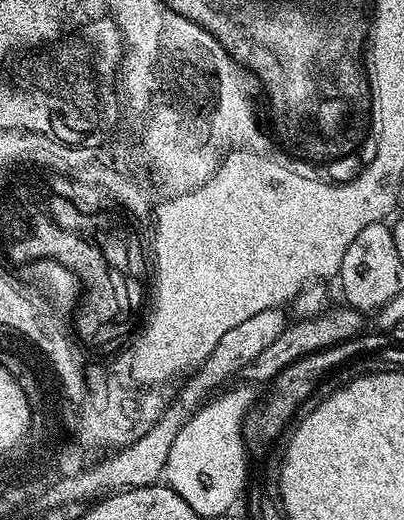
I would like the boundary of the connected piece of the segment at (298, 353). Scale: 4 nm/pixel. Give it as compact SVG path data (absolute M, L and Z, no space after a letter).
M348 305L340 306L330 306L311 319L300 319L287 325L283 329L283 333L279 337L275 337L275 341L269 348L263 349L263 353L258 353L255 361L251 361L251 365L247 365L241 370L240 378L249 385L265 382L268 384L275 380L281 371L287 369L293 362L299 361L300 358L314 354L316 351L327 350L328 347L337 346L341 342L346 342L362 334L362 312L356 311L355 308Z

